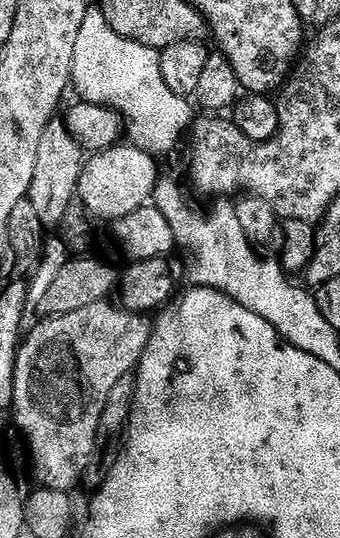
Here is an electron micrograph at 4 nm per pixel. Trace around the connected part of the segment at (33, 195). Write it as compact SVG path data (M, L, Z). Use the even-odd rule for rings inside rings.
M53 118L42 132L39 139L38 160L35 163L34 182L28 191L27 200L32 203L45 229L55 229L62 222L62 214L77 199L80 191L80 179L86 163L84 149L74 142L70 130L63 119Z

